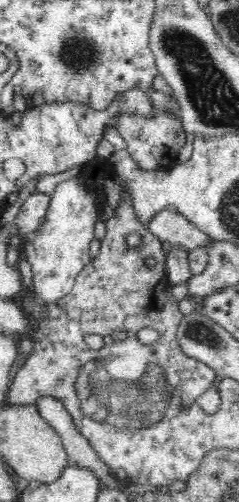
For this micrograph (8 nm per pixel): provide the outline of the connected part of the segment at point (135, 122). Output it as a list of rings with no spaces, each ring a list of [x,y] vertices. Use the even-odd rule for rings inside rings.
[[[152,105],[148,112],[138,112],[131,108],[128,112],[116,111],[110,119],[122,136],[125,149],[128,150],[134,168],[142,172],[164,170],[168,165],[176,164],[180,149],[188,143],[187,133],[180,117],[168,111],[158,111]]]

